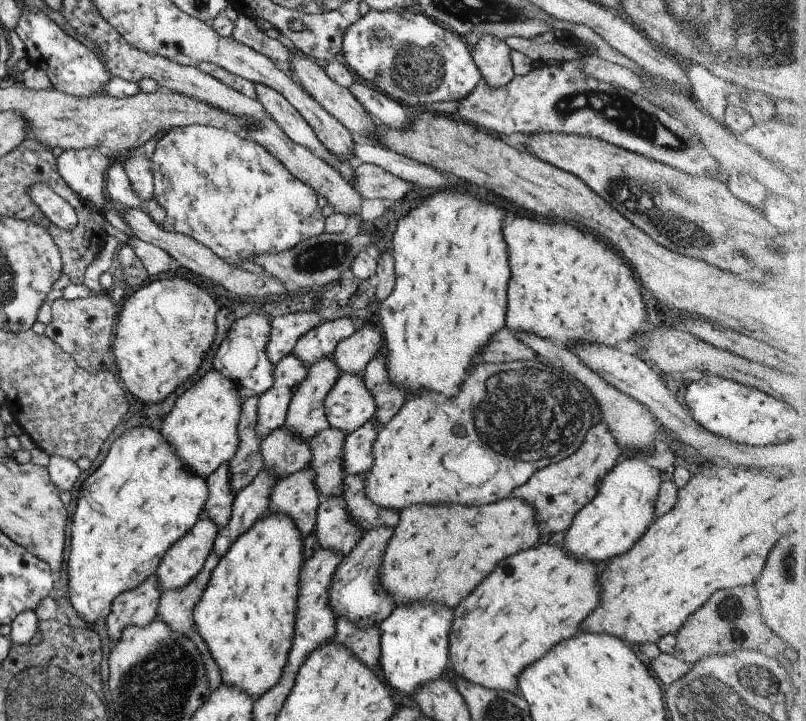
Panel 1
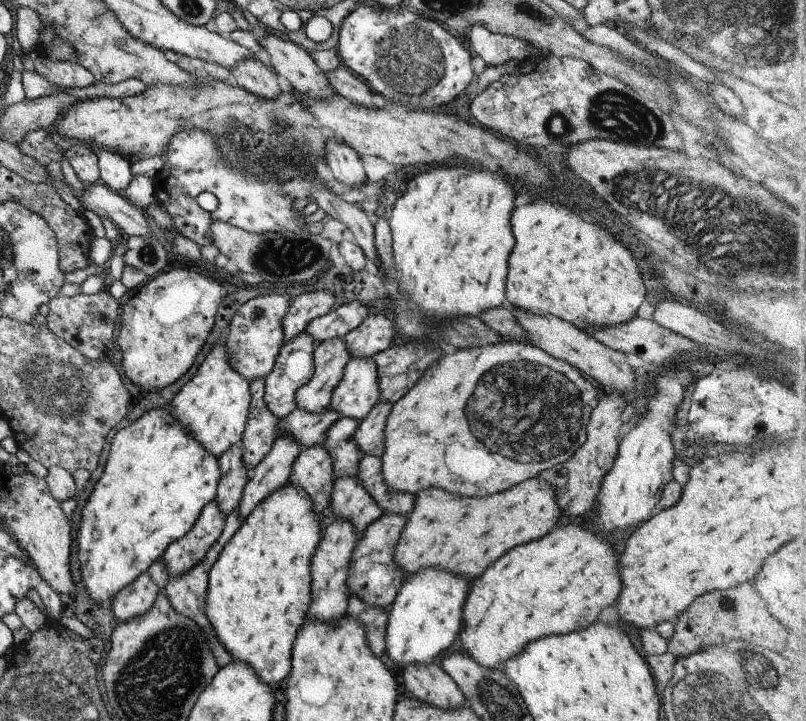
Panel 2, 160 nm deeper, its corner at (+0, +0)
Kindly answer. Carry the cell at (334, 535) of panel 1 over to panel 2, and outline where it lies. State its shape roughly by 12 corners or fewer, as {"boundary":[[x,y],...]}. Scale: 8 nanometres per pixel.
{"boundary":[[356,476],[334,480],[329,506],[357,536],[382,516]]}

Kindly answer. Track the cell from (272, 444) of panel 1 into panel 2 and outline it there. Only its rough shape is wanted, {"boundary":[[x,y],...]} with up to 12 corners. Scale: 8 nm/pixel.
{"boundary":[[294,409],[277,422],[303,450],[322,444],[340,418],[335,410],[311,414]]}

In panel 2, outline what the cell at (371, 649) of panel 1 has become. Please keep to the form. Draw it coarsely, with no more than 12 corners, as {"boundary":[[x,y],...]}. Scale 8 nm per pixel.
{"boundary":[[349,595],[346,615],[363,624],[375,658],[385,651],[387,609]]}

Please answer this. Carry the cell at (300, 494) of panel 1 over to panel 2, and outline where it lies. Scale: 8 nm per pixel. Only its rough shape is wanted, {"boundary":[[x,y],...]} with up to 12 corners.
{"boundary":[[322,444],[301,450],[287,478],[319,514],[334,483],[331,456]]}

